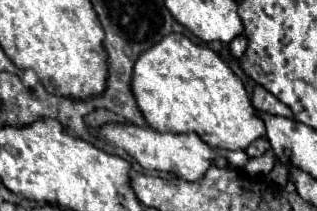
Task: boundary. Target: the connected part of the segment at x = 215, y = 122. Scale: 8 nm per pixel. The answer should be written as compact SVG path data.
M167 34L161 42L139 54L133 66L131 92L147 126L157 132L195 132L213 150L245 150L253 140L265 136L265 124L255 114L251 98L233 70L211 48L193 44L183 34Z

